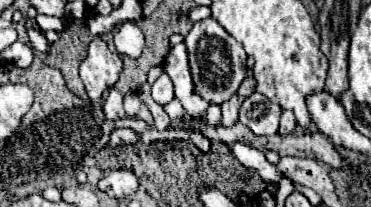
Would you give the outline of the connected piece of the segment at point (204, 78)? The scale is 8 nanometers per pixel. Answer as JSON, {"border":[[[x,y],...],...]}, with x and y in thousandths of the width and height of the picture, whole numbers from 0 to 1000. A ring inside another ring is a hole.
{"border":[[[571,82],[523,111],[523,130],[501,169],[496,208],[507,227],[512,324],[518,324],[518,362],[528,382],[528,440],[539,440],[539,459],[550,459],[550,478],[561,498],[598,507],[609,478],[620,478],[642,440],[652,382],[663,372],[658,227],[620,159],[609,159],[609,140]]]}

